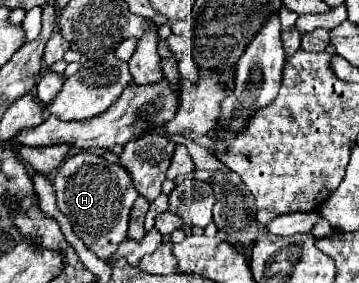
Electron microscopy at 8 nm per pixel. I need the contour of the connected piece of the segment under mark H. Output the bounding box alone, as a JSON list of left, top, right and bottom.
[53,152,139,260]

